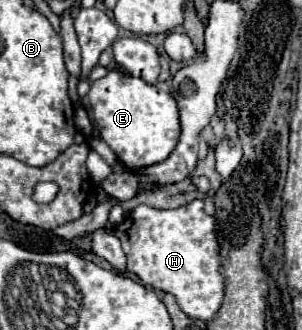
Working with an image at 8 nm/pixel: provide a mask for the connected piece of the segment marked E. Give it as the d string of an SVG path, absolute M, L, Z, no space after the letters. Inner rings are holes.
M110 70L102 80L92 82L88 102L92 106L94 126L100 132L100 138L130 172L140 172L164 162L178 144L182 128L174 96L142 78L128 76L122 70Z

